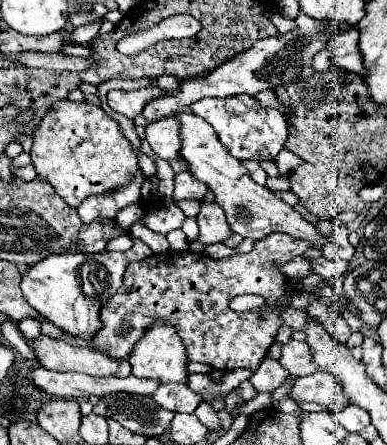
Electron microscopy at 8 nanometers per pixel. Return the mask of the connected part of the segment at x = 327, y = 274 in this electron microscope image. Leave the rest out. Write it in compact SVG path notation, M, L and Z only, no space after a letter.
M321 256L317 260L311 260L311 262L313 262L313 272L323 276L325 280L345 276L349 272L349 268L351 268L351 264L347 260L327 260L325 256Z

